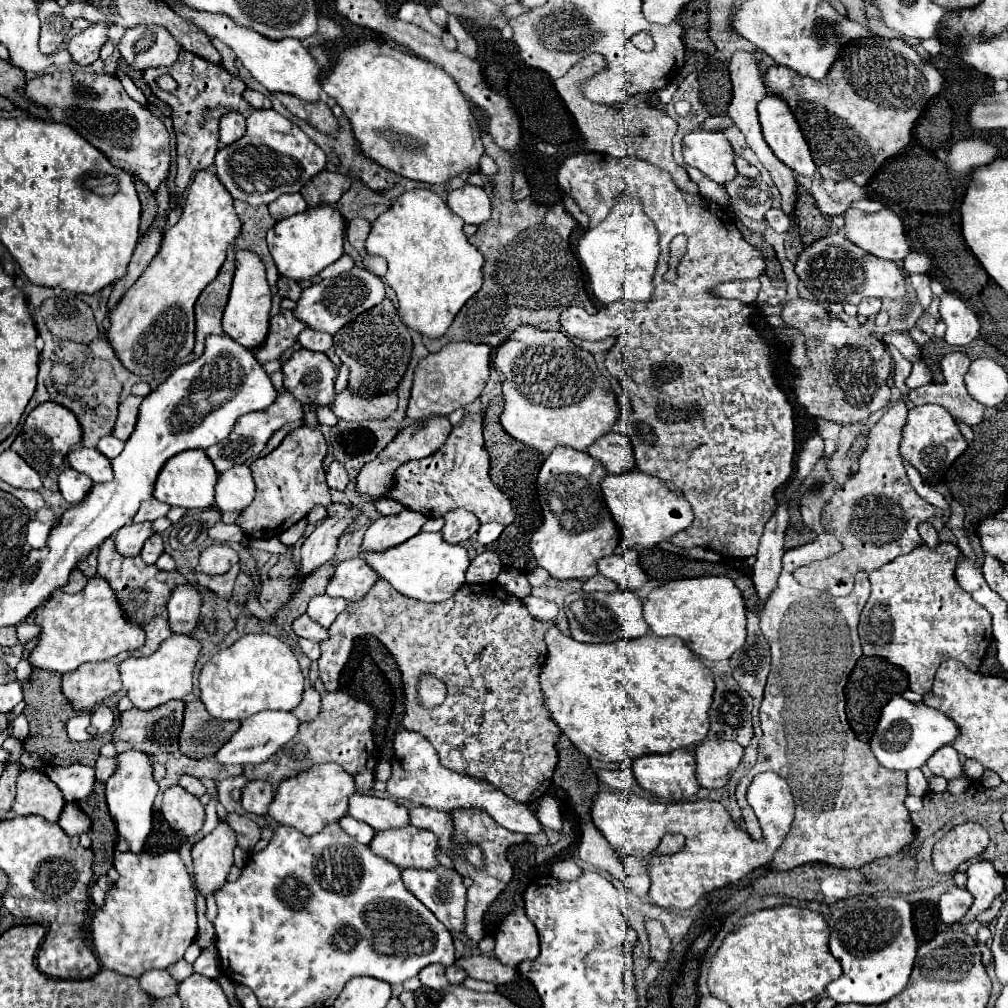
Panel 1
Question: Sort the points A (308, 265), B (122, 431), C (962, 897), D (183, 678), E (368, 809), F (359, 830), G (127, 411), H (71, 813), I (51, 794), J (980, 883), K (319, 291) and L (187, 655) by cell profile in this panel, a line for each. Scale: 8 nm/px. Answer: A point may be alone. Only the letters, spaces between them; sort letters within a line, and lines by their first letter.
A
B G
C
D L
E
F
H
I
J
K

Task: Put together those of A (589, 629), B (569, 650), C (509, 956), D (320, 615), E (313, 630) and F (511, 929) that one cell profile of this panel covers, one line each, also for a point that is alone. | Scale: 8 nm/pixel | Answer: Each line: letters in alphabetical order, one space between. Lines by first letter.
A
B
C F
D
E

